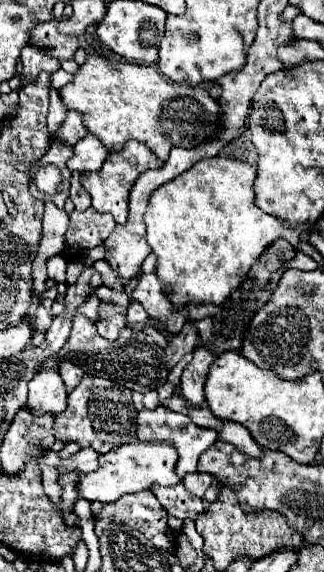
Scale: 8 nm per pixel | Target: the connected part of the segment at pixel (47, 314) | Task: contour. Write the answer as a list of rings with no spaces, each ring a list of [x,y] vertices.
[[[39,304],[39,318],[35,318],[31,324],[37,328],[37,330],[49,330],[51,328],[51,322],[53,322],[53,314],[51,310],[47,310],[43,304]]]

